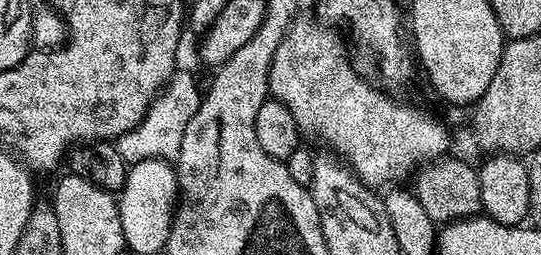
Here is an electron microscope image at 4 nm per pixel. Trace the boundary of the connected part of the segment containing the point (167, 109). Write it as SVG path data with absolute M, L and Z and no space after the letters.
M177 70L172 73L166 87L156 97L155 102L148 107L148 112L126 134L116 137L114 143L118 154L122 154L125 164L131 166L144 159L160 159L175 157L182 146L182 138L186 134L186 126L190 118L198 110L202 99L201 89L196 89L196 80L188 72Z

